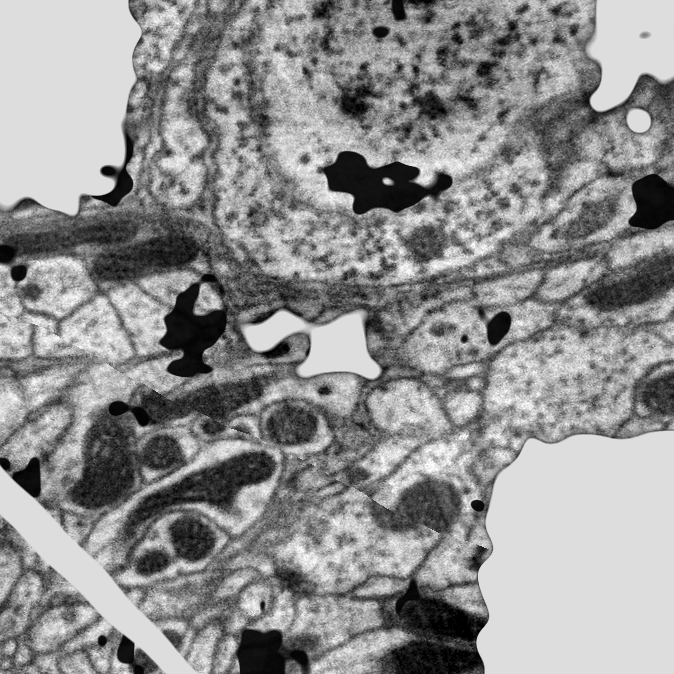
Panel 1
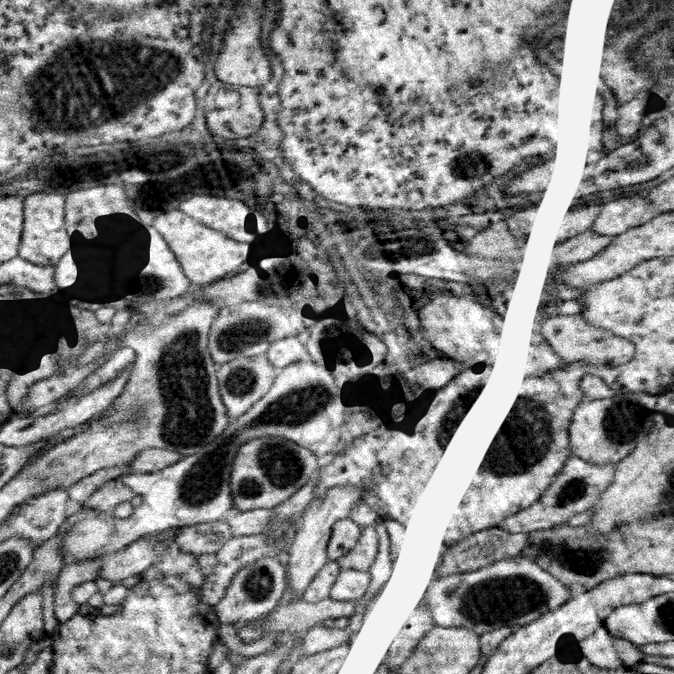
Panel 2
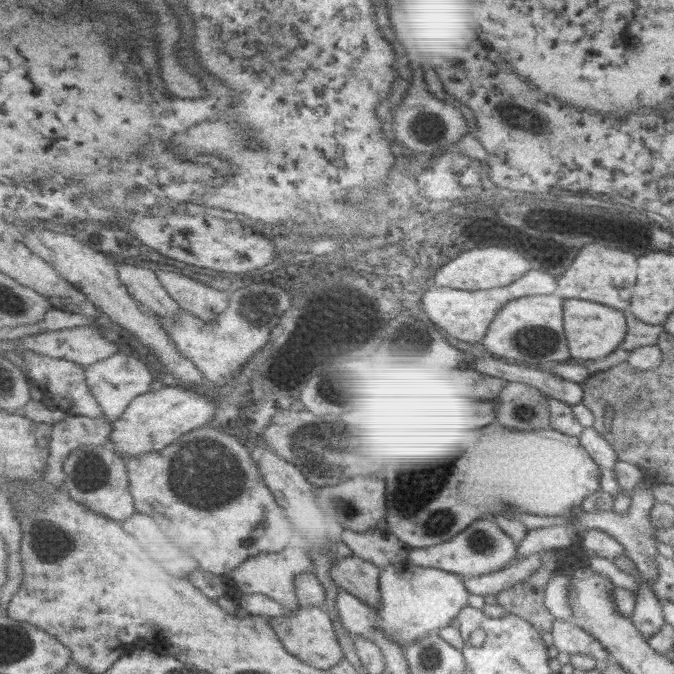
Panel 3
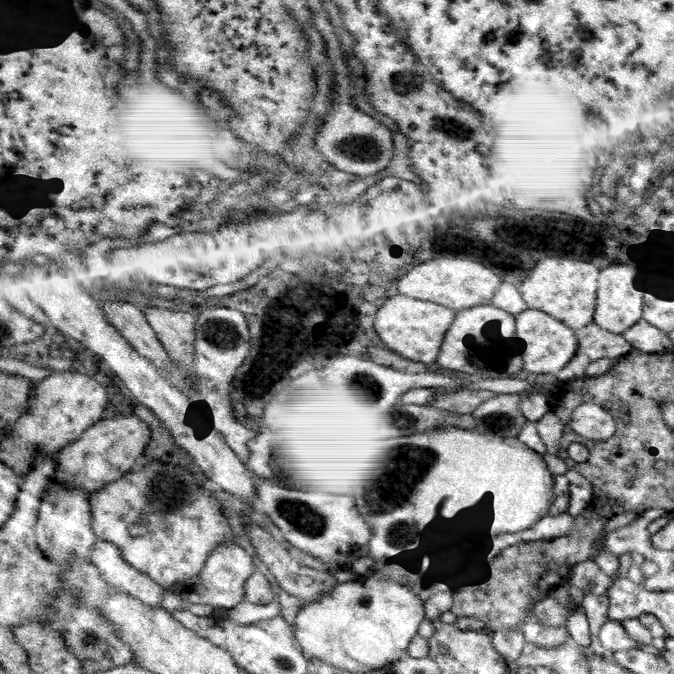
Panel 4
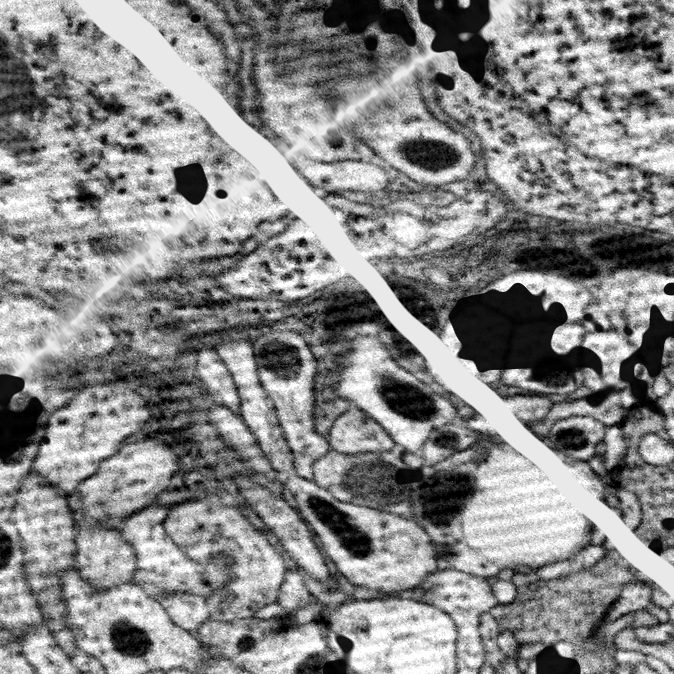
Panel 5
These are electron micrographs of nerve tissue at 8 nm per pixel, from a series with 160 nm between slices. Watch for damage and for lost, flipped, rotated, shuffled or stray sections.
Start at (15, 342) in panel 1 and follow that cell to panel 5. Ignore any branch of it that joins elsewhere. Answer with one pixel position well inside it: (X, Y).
(610, 363)

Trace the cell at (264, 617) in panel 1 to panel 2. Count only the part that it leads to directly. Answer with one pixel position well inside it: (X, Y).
(361, 556)

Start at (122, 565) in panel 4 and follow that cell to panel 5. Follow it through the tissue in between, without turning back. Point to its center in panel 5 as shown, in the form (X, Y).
(190, 611)

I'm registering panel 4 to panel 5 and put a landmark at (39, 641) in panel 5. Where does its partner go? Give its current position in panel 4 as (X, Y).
(0, 646)

